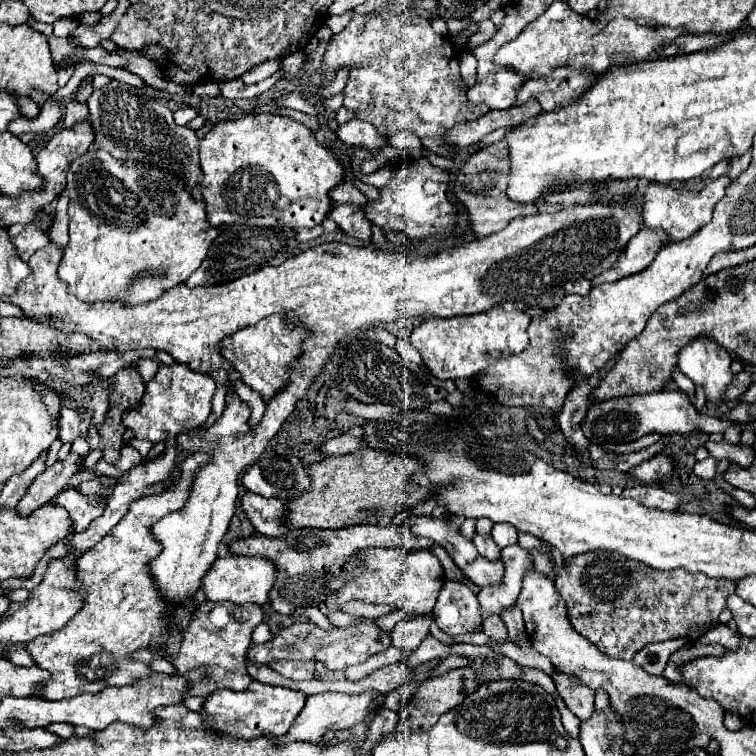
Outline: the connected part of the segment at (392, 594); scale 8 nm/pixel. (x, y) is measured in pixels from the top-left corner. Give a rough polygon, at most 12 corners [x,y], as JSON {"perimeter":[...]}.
{"perimeter":[[367,549],[329,611],[355,599],[433,611],[445,583],[431,551]]}

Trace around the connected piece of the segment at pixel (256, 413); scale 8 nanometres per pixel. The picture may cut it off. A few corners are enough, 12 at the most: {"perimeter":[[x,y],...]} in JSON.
{"perimeter":[[243,381],[233,383],[233,393],[251,409],[249,429],[259,425],[265,401]]}

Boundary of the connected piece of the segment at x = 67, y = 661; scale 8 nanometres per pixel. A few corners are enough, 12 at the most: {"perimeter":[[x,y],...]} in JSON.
{"perimeter":[[209,453],[77,561],[83,609],[27,643],[71,699],[155,675],[199,589],[169,603],[151,527],[185,507]]}

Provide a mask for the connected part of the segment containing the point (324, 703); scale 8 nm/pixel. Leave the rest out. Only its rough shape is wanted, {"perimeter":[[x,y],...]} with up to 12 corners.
{"perimeter":[[381,693],[311,695],[279,741],[319,743],[371,715]]}

